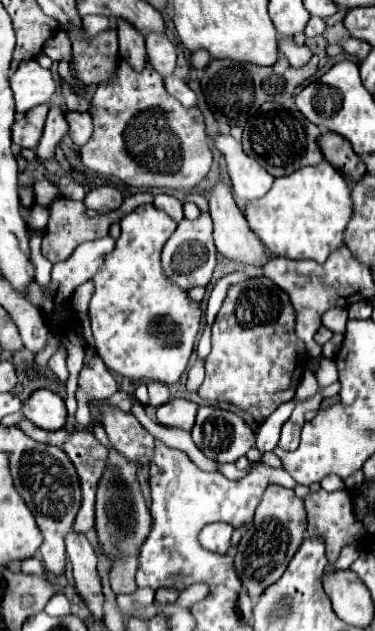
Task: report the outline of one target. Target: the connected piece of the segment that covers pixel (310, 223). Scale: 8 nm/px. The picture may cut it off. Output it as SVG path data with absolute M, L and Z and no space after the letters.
M321 162L317 166L305 166L293 172L291 176L275 178L273 188L259 200L253 200L247 204L245 216L249 220L251 230L261 238L261 242L275 254L289 260L315 260L323 264L331 252L343 246L343 232L353 216L353 202L351 202L351 190L345 182L345 178L327 162Z

